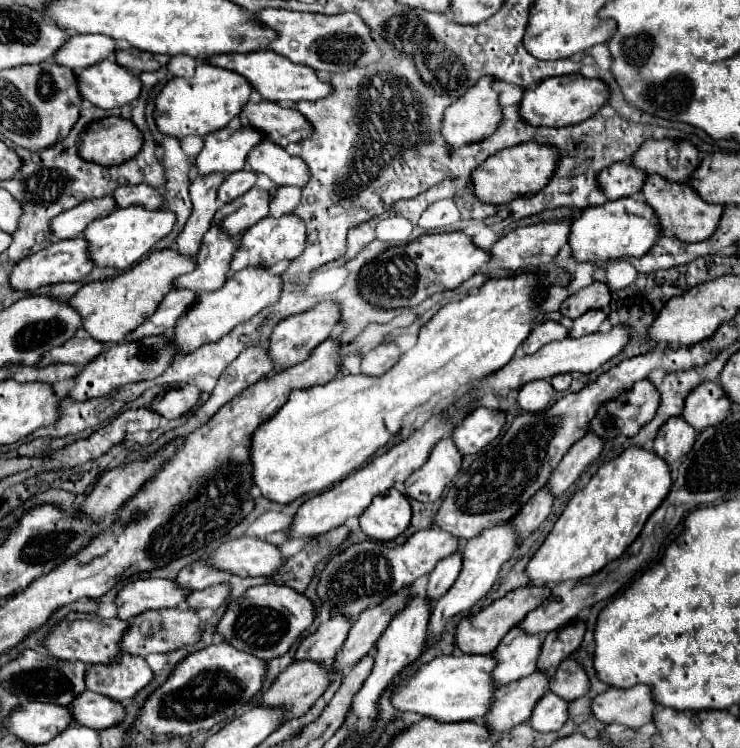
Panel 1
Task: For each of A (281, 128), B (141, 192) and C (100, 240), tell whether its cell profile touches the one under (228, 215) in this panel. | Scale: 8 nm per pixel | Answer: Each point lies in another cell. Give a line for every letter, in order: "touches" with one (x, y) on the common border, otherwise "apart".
A: apart
B: apart
C: apart

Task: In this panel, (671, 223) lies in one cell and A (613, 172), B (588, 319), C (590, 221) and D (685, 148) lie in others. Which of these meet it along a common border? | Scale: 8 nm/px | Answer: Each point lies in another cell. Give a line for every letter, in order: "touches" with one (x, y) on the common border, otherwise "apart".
A: touches (642, 185)
B: apart
C: touches (654, 213)
D: touches (667, 180)

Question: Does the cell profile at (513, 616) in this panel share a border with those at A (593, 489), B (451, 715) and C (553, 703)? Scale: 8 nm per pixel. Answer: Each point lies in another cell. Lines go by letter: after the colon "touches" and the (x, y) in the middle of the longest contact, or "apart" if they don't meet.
A: touches (539, 583)
B: touches (475, 653)
C: apart

